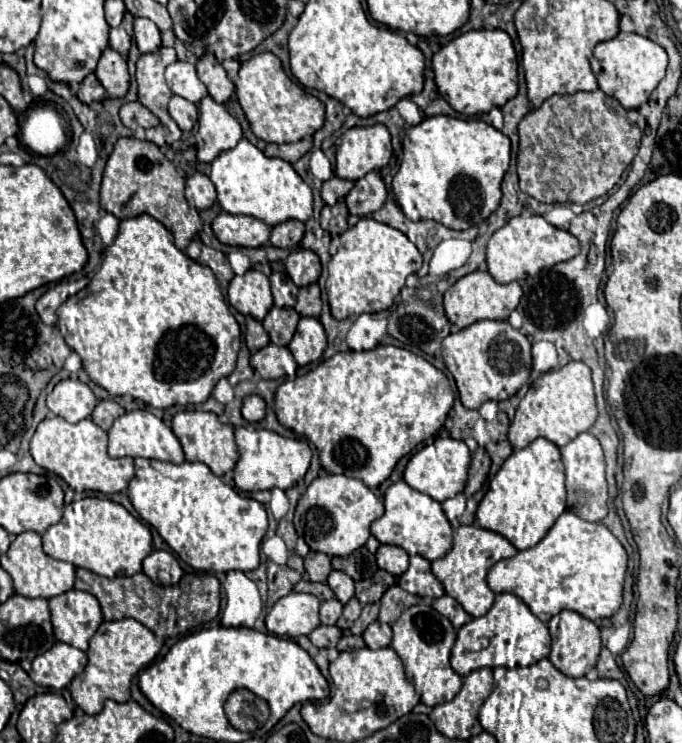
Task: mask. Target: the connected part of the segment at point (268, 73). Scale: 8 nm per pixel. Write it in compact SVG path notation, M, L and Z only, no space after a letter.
M272 52L254 54L250 60L242 62L234 84L238 102L250 122L250 128L260 140L274 144L298 142L306 136L312 136L324 124L324 104L306 92L298 82L290 80L280 58Z

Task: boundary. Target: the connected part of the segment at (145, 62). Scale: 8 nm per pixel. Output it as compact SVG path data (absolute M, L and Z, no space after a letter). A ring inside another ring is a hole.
M158 48L156 52L142 54L136 62L136 82L138 82L138 100L150 100L152 104L168 102L172 98L172 90L164 80L164 70L168 64L176 62L174 48Z

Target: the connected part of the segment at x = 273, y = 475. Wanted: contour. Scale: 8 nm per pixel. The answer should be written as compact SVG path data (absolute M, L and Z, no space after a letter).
M240 426L236 428L236 444L240 452L240 460L234 468L234 484L242 492L254 492L254 490L288 490L292 488L300 478L304 478L308 466L310 466L310 446L306 440L298 438L284 438L272 430L254 430Z

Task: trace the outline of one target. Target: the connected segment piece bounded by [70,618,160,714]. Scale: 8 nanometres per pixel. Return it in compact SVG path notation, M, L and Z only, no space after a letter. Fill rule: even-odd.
M122 618L122 620L102 622L100 628L96 630L96 634L90 640L86 668L70 684L72 700L86 714L98 714L108 698L114 700L114 702L128 702L130 700L130 684L132 684L132 678L146 664L150 664L156 658L158 652L160 652L160 642L138 620Z

